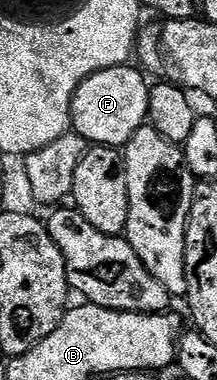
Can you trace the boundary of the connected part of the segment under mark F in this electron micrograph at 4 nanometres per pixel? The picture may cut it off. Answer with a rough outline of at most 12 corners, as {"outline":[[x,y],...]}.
{"outline":[[133,64],[87,76],[71,126],[126,146],[149,117],[151,82]]}

